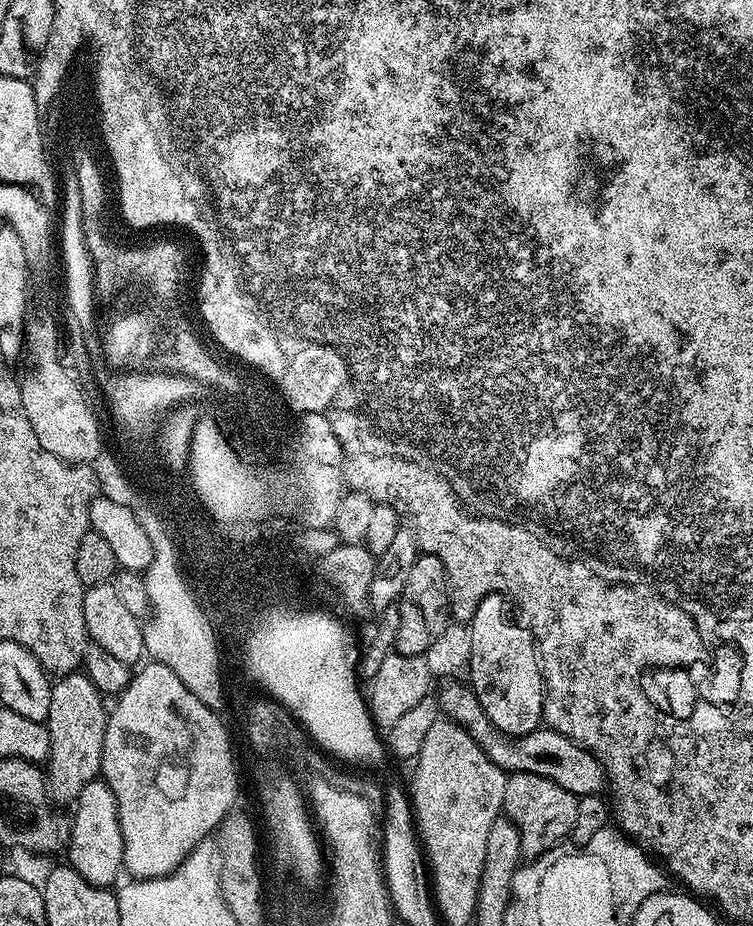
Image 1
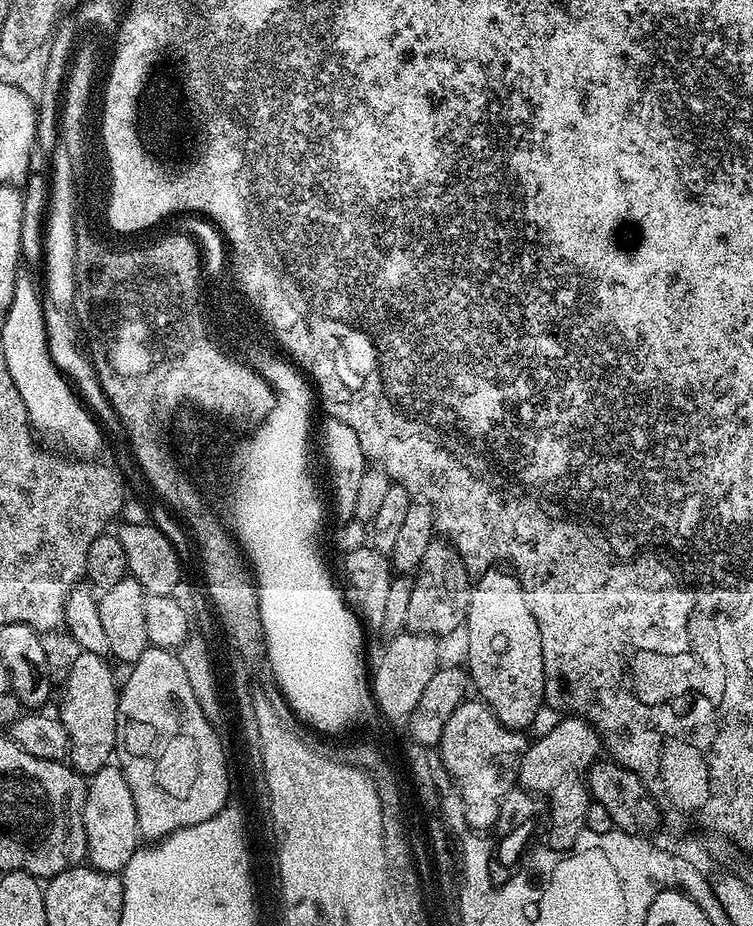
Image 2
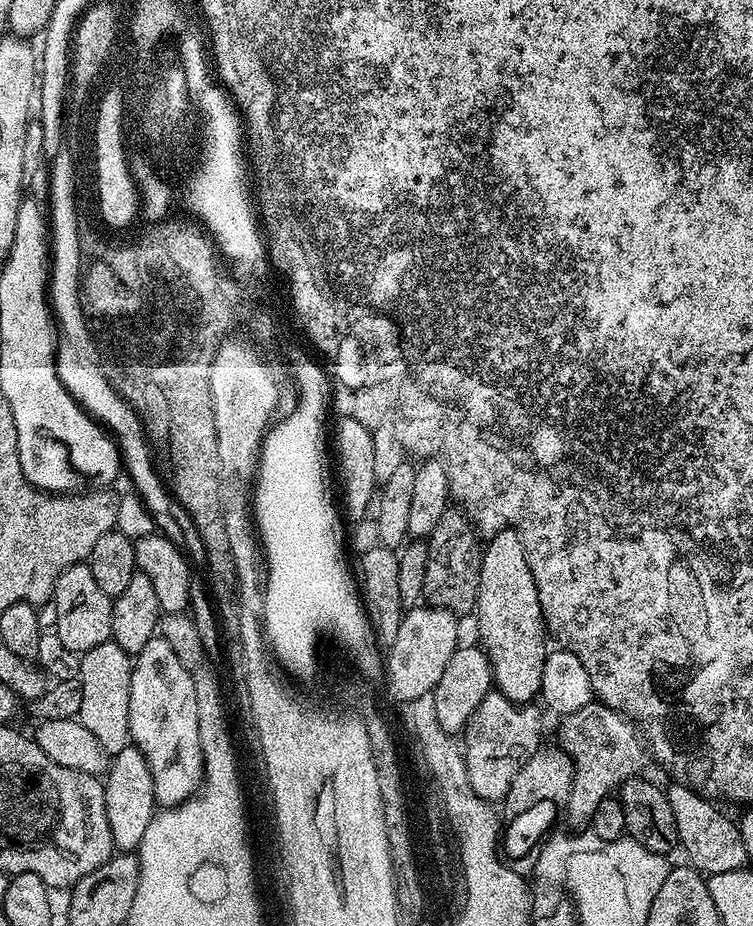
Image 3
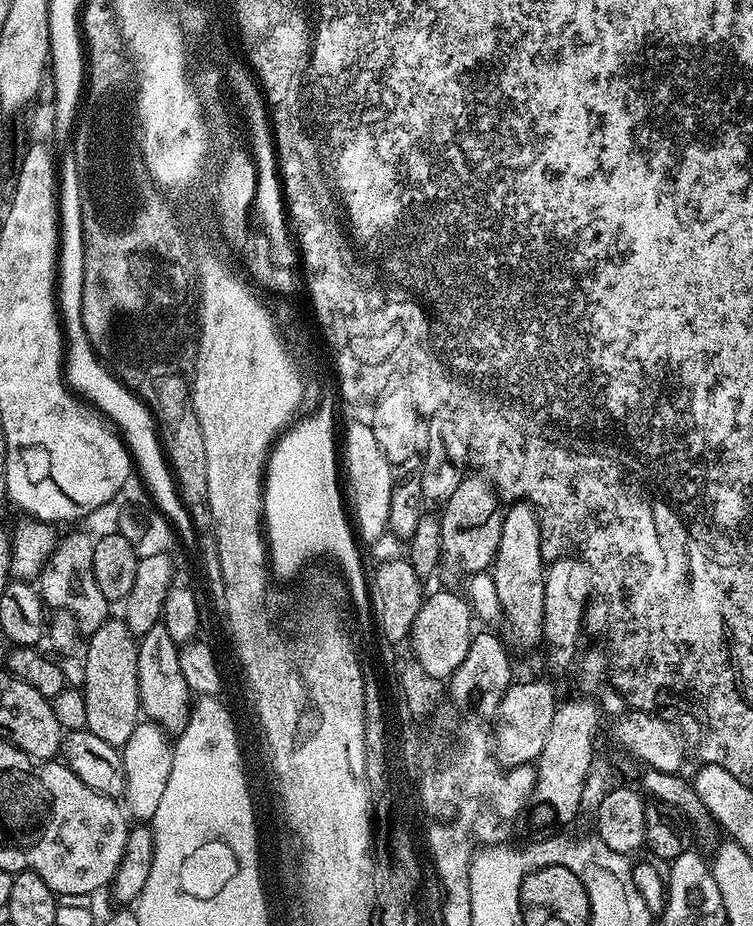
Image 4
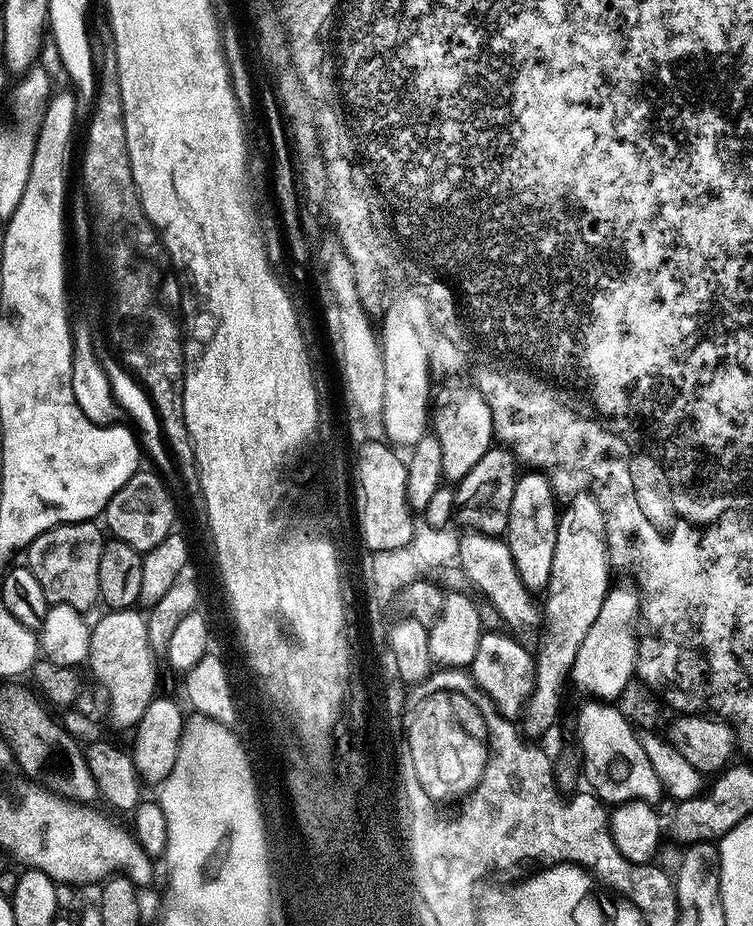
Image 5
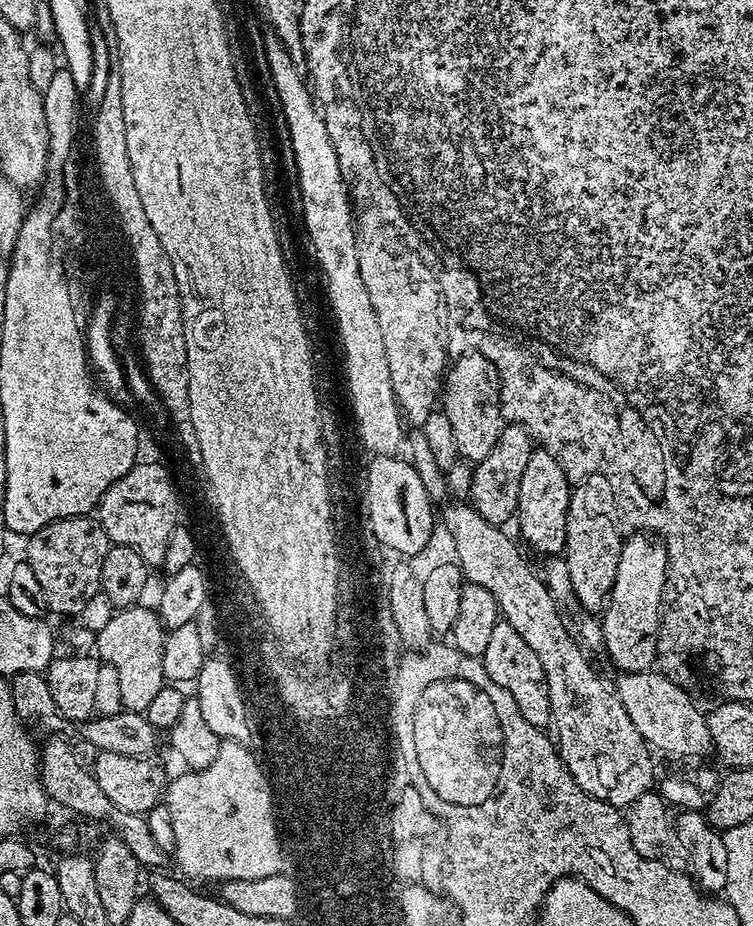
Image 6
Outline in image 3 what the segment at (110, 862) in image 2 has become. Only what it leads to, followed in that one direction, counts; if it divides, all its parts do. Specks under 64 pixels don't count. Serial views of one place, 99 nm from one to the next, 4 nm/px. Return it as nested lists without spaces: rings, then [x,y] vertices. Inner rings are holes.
[[[134,746],[123,748],[111,757],[108,771],[102,780],[104,801],[108,811],[108,820],[112,823],[112,842],[121,853],[128,854],[139,849],[142,834],[150,826],[158,811],[154,782],[146,758]]]

